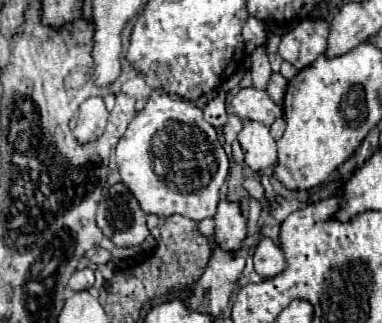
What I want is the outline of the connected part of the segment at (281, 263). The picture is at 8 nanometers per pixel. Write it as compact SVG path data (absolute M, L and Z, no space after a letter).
M263 238L255 250L255 272L261 278L273 278L287 268L287 260L279 246L275 246L269 238Z

